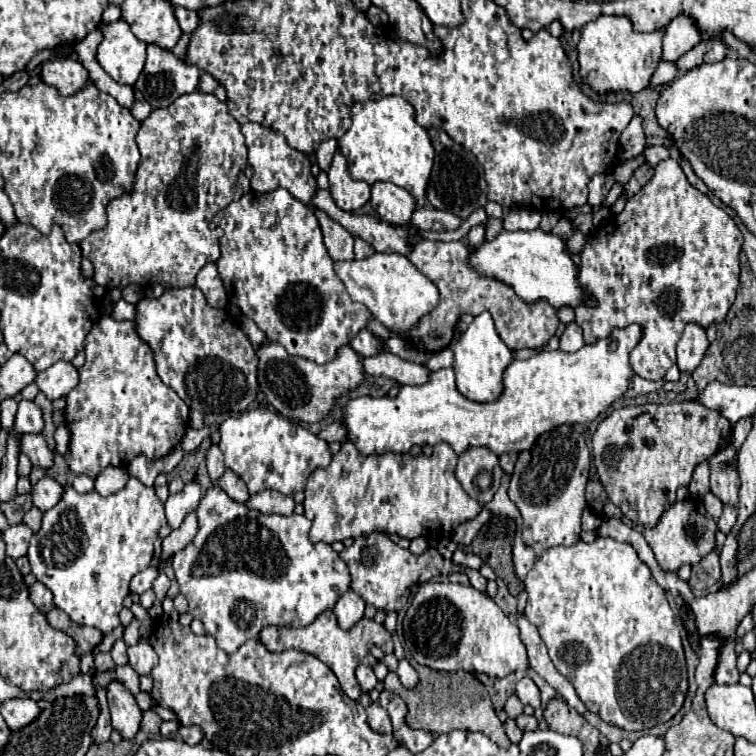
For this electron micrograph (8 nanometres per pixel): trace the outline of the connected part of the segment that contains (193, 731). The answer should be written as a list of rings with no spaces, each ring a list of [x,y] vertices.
[[[181,726],[181,728],[179,728],[179,736],[183,738],[183,742],[187,742],[187,744],[191,744],[191,746],[199,744],[199,742],[205,738],[203,730],[197,728],[197,726],[189,726],[189,728]]]

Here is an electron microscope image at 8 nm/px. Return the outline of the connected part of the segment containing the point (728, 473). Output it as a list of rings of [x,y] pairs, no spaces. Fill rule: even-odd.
[[[727,436],[721,442],[721,448],[707,458],[711,468],[711,492],[723,502],[737,508],[741,478],[735,470],[733,462],[737,456],[737,448],[733,446],[733,436]]]

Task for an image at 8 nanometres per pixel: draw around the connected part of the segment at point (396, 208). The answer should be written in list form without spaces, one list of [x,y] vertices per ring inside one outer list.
[[[391,182],[373,184],[369,202],[381,220],[397,226],[413,226],[413,212],[419,208],[415,196]]]

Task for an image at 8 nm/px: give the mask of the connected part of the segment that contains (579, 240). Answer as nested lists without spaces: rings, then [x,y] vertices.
[[[575,232],[575,234],[567,240],[567,246],[569,246],[571,254],[575,254],[575,252],[581,252],[581,250],[583,250],[585,242],[587,242],[587,236],[585,236],[583,232]]]

